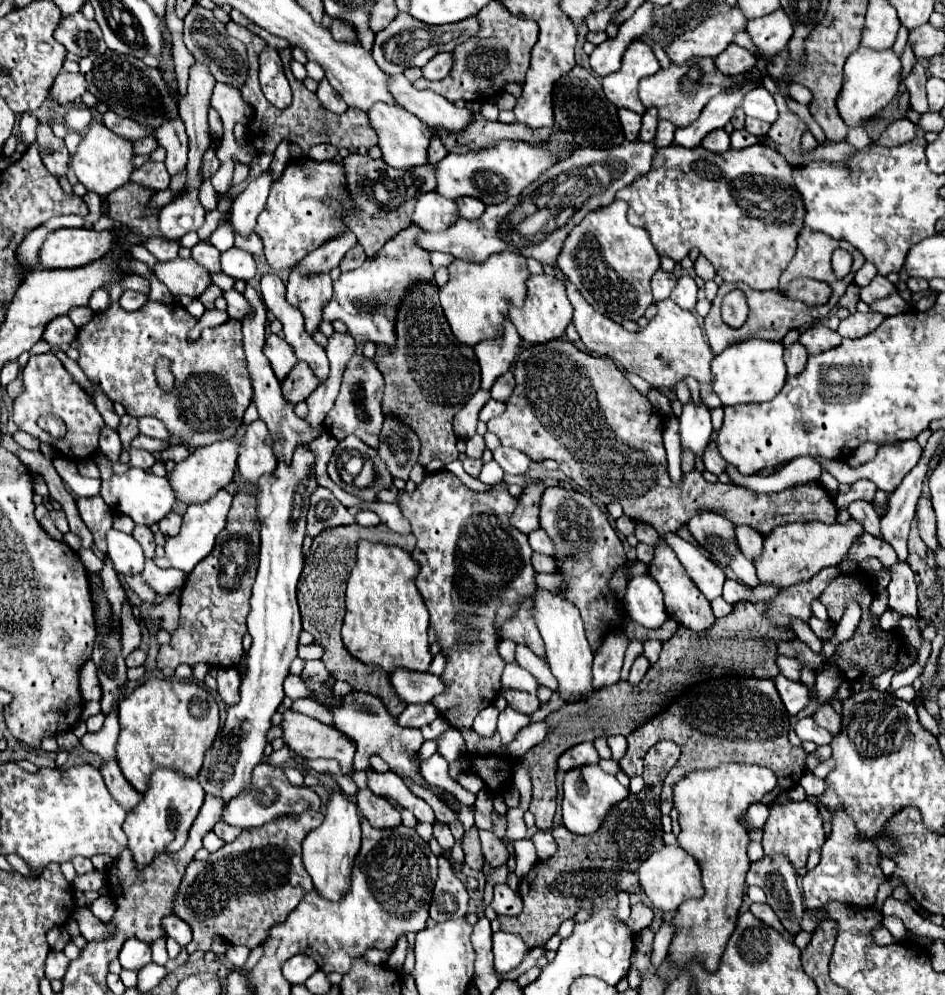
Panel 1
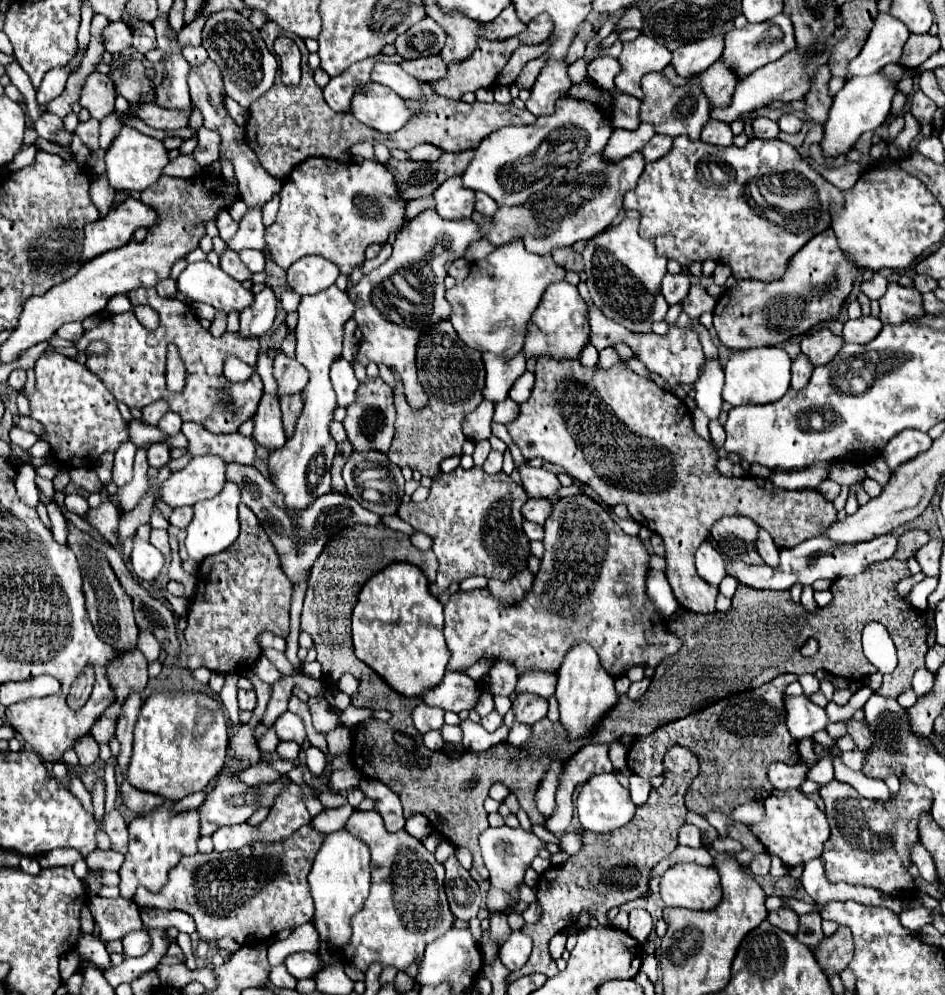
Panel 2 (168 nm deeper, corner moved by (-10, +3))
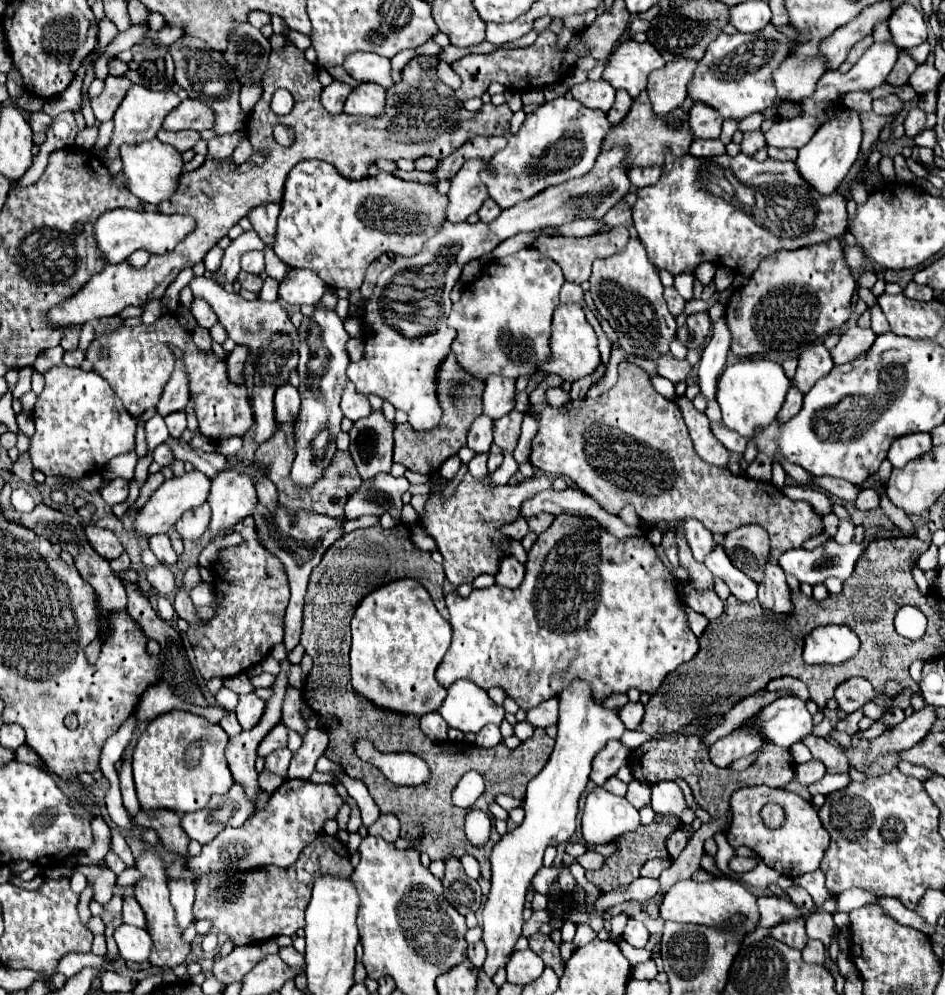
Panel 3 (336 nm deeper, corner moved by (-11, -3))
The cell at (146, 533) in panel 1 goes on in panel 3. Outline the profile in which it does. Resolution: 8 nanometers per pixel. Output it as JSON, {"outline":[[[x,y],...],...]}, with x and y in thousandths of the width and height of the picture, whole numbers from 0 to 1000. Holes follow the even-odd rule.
{"outline":[[[165,537],[165,539],[161,539],[161,541],[159,541],[159,551],[161,551],[161,555],[165,557],[165,561],[167,561],[171,567],[178,567],[178,569],[180,569],[180,567],[186,567],[188,559],[186,559],[182,547],[180,547],[178,537]]]}

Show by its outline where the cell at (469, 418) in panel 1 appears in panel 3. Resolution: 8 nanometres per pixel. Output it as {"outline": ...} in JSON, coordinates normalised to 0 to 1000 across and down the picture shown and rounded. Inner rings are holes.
{"outline":[[[510,416],[499,424],[499,430],[495,434],[495,450],[499,450],[502,454],[516,454],[519,448],[521,448],[521,420]]]}

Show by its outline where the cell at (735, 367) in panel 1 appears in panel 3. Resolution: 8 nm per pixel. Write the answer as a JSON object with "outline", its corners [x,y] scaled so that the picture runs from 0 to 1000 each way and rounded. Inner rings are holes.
{"outline":[[[792,360],[770,368],[762,378],[762,394],[760,394],[760,406],[764,410],[766,428],[785,438],[796,438],[800,428],[811,428],[821,420],[821,416],[830,406],[834,390],[836,382],[832,380],[823,364],[811,360],[798,362]]]}

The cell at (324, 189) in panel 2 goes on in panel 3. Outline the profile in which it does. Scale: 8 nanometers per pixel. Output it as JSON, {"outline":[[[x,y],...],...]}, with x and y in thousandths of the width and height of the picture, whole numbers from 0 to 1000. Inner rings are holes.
{"outline":[[[322,161],[313,165],[303,179],[298,211],[294,217],[294,231],[288,251],[307,269],[332,271],[349,289],[377,291],[383,287],[389,265],[402,255],[442,255],[449,243],[457,239],[457,235],[461,235],[466,225],[472,221],[472,205],[474,199],[466,197],[461,193],[461,187],[457,185],[428,183],[408,173],[402,173],[400,177],[387,177],[383,181],[366,181],[353,167],[345,163]]]}

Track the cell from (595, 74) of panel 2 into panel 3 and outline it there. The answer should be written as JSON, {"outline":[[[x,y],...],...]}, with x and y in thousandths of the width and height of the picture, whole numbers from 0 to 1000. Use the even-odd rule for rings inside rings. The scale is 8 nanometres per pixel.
{"outline":[[[620,80],[618,84],[605,86],[603,92],[616,105],[626,107],[626,109],[635,109],[639,113],[646,111],[646,107],[650,105],[650,94],[652,94],[652,90],[641,80]]]}

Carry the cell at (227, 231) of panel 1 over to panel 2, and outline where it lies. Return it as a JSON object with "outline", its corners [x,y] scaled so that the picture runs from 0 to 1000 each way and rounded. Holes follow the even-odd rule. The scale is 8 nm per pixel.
{"outline":[[[234,213],[232,215],[232,221],[230,221],[230,229],[232,229],[232,235],[234,239],[240,243],[249,233],[251,233],[251,223],[242,217],[242,213]]]}

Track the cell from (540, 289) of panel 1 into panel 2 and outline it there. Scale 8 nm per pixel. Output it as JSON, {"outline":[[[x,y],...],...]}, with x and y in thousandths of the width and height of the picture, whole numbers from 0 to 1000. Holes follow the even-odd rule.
{"outline":[[[587,283],[579,289],[572,306],[568,308],[558,340],[556,340],[556,350],[553,356],[556,360],[572,360],[572,358],[583,358],[587,362],[608,362],[615,358],[617,348],[623,346],[623,312],[617,299],[611,293],[611,287],[602,283]]]}

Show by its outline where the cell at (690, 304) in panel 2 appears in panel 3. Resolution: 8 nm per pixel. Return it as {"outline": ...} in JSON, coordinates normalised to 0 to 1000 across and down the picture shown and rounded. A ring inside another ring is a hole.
{"outline":[[[739,314],[726,320],[726,330],[724,334],[717,334],[717,342],[730,352],[730,350],[739,350],[743,346],[745,340],[751,338],[751,320],[749,314]]]}

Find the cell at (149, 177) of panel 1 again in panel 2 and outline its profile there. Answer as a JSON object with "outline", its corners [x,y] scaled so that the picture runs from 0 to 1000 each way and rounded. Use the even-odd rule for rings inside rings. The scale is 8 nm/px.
{"outline":[[[192,155],[187,161],[181,161],[172,171],[172,175],[185,177],[185,179],[202,179],[202,177],[211,177],[211,173],[213,173],[213,167],[206,163],[202,155],[200,157]]]}

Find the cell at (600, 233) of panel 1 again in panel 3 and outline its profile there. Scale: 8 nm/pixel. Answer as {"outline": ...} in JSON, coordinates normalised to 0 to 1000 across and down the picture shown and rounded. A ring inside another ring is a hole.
{"outline":[[[667,239],[660,251],[643,259],[631,259],[624,277],[624,295],[629,299],[631,312],[637,320],[646,324],[654,336],[656,348],[671,358],[696,360],[696,356],[707,354],[709,342],[715,338],[715,322],[707,314],[701,299],[701,283],[694,267],[684,259],[681,245],[677,239]]]}

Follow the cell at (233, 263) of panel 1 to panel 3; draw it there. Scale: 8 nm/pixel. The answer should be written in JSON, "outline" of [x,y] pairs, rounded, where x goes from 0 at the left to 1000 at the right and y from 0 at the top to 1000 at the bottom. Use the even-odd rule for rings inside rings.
{"outline":[[[260,253],[256,257],[256,271],[267,273],[267,275],[277,275],[279,273],[279,255],[277,253]]]}

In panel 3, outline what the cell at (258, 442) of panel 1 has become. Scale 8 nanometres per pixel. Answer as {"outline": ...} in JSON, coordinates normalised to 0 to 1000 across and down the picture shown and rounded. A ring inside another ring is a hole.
{"outline":[[[205,277],[201,283],[201,289],[207,299],[214,299],[224,308],[226,316],[231,318],[231,324],[239,330],[241,338],[250,346],[265,350],[265,354],[269,356],[269,362],[277,356],[277,352],[281,352],[281,370],[271,370],[269,392],[267,392],[267,412],[271,420],[269,442],[271,446],[279,446],[292,436],[292,430],[294,430],[292,414],[290,414],[290,394],[294,388],[305,384],[307,372],[311,372],[315,366],[315,334],[307,324],[303,312],[296,308],[296,304],[277,304],[277,302],[262,304],[254,299],[254,295],[239,293],[233,285],[229,285],[218,277]]]}

